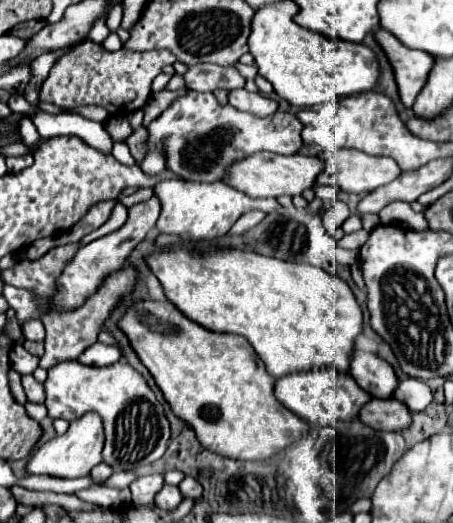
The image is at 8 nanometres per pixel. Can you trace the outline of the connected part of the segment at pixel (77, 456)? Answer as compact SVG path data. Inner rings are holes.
M86 414L80 420L70 422L70 428L66 434L56 436L40 446L30 454L26 462L26 472L30 476L46 474L46 476L56 476L56 478L80 478L88 476L90 470L102 462L102 446L104 446L104 428L102 420L98 414Z

